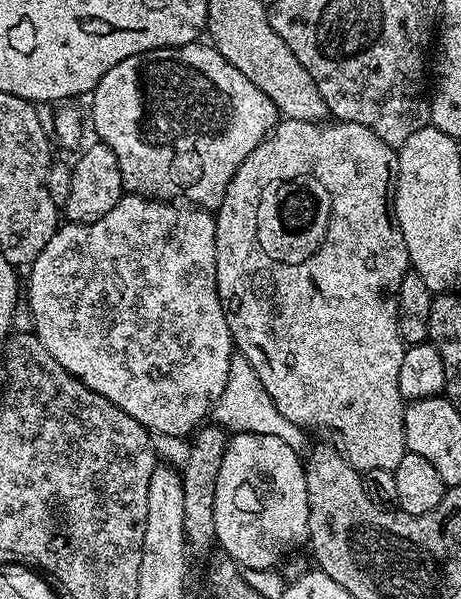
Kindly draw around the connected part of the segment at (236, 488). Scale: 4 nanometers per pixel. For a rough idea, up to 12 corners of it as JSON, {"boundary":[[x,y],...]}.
{"boundary":[[237,433],[216,477],[215,538],[246,568],[308,540],[303,457]]}

